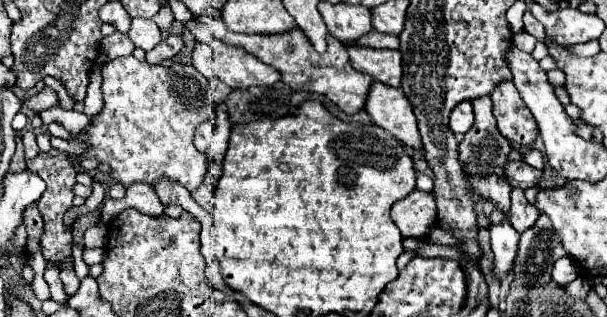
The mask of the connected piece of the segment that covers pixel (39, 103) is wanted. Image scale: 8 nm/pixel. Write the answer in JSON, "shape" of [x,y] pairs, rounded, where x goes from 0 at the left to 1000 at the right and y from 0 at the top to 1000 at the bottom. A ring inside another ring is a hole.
{"shape":[[[72,278],[69,290],[63,290],[56,309],[46,309],[46,341],[56,347],[56,353],[69,353],[76,341],[86,341],[92,334],[96,309],[92,309],[92,290],[86,290],[82,278]]]}

